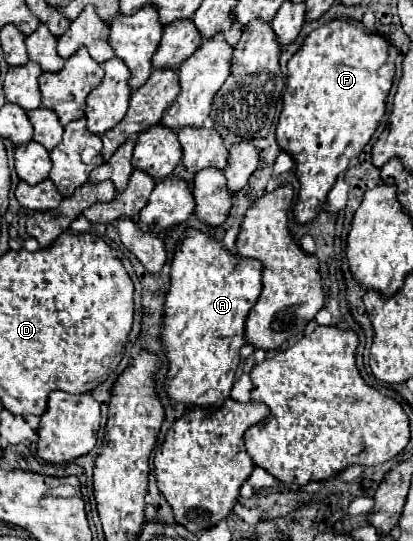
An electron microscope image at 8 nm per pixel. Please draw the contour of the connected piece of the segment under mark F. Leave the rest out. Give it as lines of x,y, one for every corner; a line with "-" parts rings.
335,18
335,20
327,22
327,24
323,24
321,28
313,30
305,38
303,46
299,48
299,52
295,52
293,58
289,60
289,64
287,64
287,88
283,92
283,110
279,114
279,124
277,124
277,142
279,142
279,146
283,150
287,150
289,154
293,154
295,164
297,164
297,176
299,176
299,182
301,182
301,190
299,190
299,196
297,196
297,202
295,202
295,208
293,208
293,214
295,214
297,222
301,222
301,224
309,222
309,220
313,220
325,208
327,194
333,188
333,184
337,182
337,176
347,170
351,158
355,158
355,156
361,154
361,150
371,140
373,132
377,130
377,126
379,126
379,122
381,122
381,118
383,118
383,114
387,110
387,96
389,96
389,90
391,90
393,78
395,78
395,64
393,64
393,60
389,56
389,50
391,50
389,40
383,38
383,36
379,36
379,34
375,34
375,32
369,32
363,22
359,22
355,18

